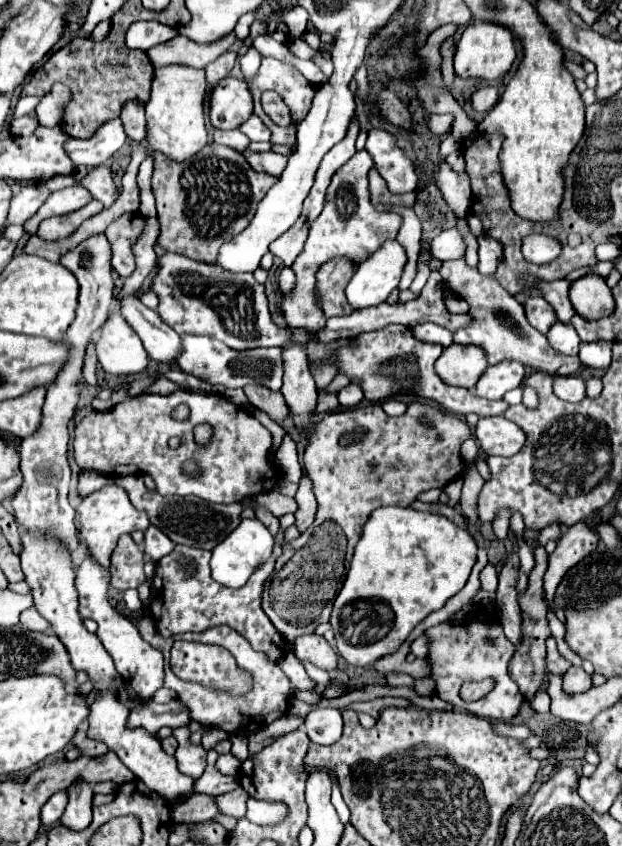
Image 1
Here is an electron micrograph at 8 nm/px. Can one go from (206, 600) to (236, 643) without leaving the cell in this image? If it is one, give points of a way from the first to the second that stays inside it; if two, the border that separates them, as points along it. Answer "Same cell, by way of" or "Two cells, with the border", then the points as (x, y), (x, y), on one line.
Two cells, with the border (182, 634), (186, 632), (201, 632), (217, 625), (228, 625), (241, 635), (244, 635), (255, 651), (267, 654), (268, 658), (272, 661)

